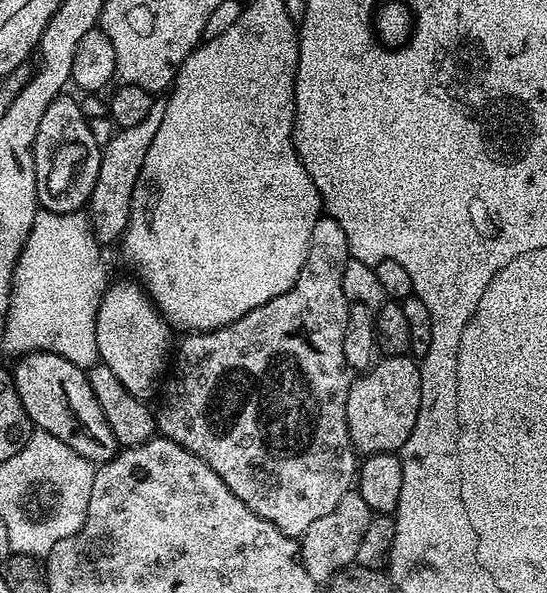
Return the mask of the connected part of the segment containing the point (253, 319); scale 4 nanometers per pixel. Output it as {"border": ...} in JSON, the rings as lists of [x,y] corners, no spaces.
{"border":[[[325,215],[319,217],[316,227],[312,227],[308,259],[291,289],[284,291],[284,295],[276,295],[276,299],[268,299],[268,303],[248,311],[248,315],[240,315],[240,319],[236,319],[224,327],[194,331],[183,336],[186,338],[183,339],[179,349],[177,346],[176,360],[173,362],[172,372],[169,374],[170,382],[168,382],[168,377],[164,385],[164,392],[161,394],[161,397],[163,396],[162,406],[157,406],[156,409],[156,429],[161,436],[180,443],[180,447],[184,447],[188,451],[192,451],[192,455],[204,459],[204,463],[208,463],[208,467],[212,467],[212,471],[216,471],[216,475],[220,475],[220,479],[224,479],[224,483],[228,483],[228,491],[232,491],[232,495],[236,495],[236,499],[240,499],[252,511],[256,511],[256,515],[260,515],[260,519],[268,519],[268,523],[272,523],[280,531],[284,531],[284,535],[295,539],[301,538],[302,533],[308,531],[308,527],[312,527],[312,523],[316,523],[316,519],[328,515],[328,511],[332,511],[336,507],[336,503],[340,503],[340,499],[345,493],[351,492],[356,481],[356,460],[354,461],[356,450],[354,444],[350,442],[348,415],[346,414],[352,370],[344,359],[344,327],[348,323],[351,302],[347,301],[342,286],[342,272],[351,259],[352,243],[348,239],[348,235],[344,235],[344,227],[340,227],[340,223],[336,223],[336,219]]]}

